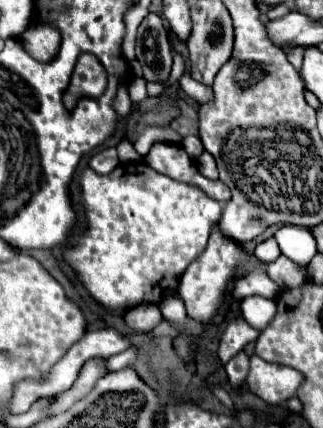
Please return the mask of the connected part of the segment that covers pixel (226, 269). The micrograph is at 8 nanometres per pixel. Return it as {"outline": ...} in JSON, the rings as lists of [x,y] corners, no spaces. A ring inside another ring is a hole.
{"outline":[[[215,226],[205,252],[201,256],[197,256],[197,260],[193,260],[193,264],[189,264],[189,268],[183,272],[183,276],[179,280],[177,292],[185,302],[187,314],[189,316],[201,316],[203,324],[209,322],[223,302],[227,284],[233,282],[237,276],[241,276],[253,262],[259,262],[259,260],[255,256],[247,254],[241,244],[225,238],[219,232],[219,226]]]}

